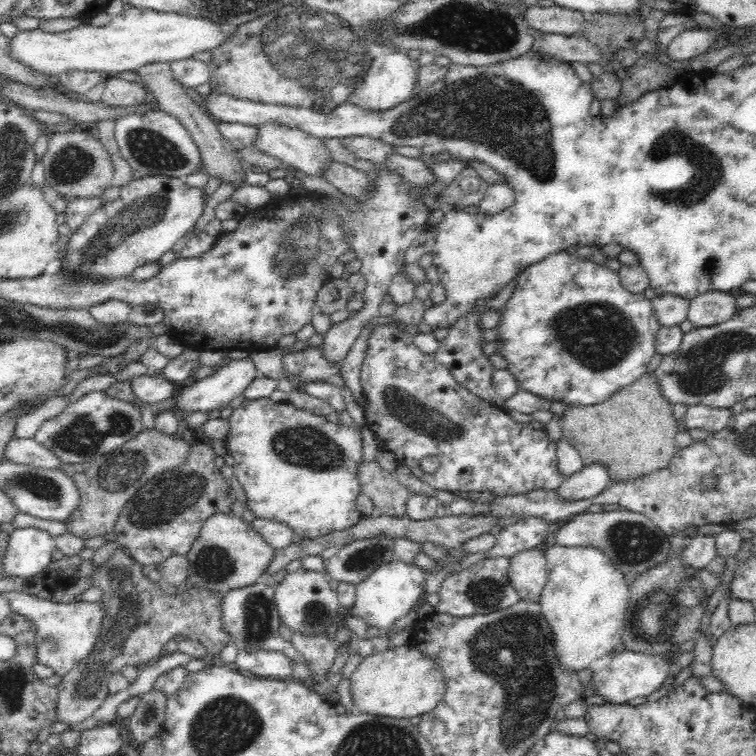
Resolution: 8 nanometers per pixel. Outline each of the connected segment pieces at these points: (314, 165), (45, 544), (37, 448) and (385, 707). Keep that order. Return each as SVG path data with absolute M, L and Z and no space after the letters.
M266 123L258 127L257 136L258 138L256 138L254 147L260 151L261 154L274 157L288 167L291 167L292 170L298 170L302 172L302 174L323 177L327 166L334 161L322 140L294 127Z
M26 526L9 534L7 551L1 560L3 576L32 576L52 560L53 536L41 528Z
M32 438L11 439L5 448L5 456L16 464L29 464L44 470L61 470L64 464L58 456Z
M410 644L365 656L349 679L356 711L392 718L410 719L434 710L446 690L439 662Z

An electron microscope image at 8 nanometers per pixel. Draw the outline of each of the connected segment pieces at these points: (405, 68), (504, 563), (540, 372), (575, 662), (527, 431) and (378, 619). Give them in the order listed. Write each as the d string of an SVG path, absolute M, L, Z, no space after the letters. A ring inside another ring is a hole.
M389 50L387 54L371 59L370 68L347 101L366 110L388 110L414 96L420 67L419 59L410 59L404 51Z
M508 556L480 558L472 566L446 576L437 592L439 601L435 612L450 614L452 617L468 617L478 612L488 614L516 604L521 598L509 579L510 561Z
M560 251L549 254L540 262L527 266L519 273L518 285L513 291L512 297L508 300L506 306L501 311L501 321L498 325L498 353L508 361L508 371L516 377L520 383L520 390L531 392L532 394L544 396L549 401L560 401L567 405L596 405L605 402L612 393L622 387L629 386L642 374L647 372L647 366L651 358L656 354L656 338L658 329L661 327L657 319L651 300L644 297L644 293L634 294L626 290L619 280L619 273L612 271L607 265L598 265L591 260L583 260L578 257L576 252Z
M592 546L548 547L543 553L549 577L539 603L554 633L555 649L565 668L582 670L594 660L613 655L625 628L629 585L615 561Z
M376 324L368 340L368 354L364 358L360 383L366 397L366 423L386 450L395 454L412 475L430 485L432 489L458 492L489 492L501 497L528 493L532 490L558 492L568 477L558 471L556 442L547 431L514 422L499 403L492 405L476 398L459 386L450 370L438 362L434 353L424 353L413 344L413 336L397 324ZM425 456L438 456L440 465L432 473L424 473L420 460Z
M392 560L381 564L355 586L354 613L366 624L379 630L390 630L396 621L407 616L418 596L424 590L427 574L424 569L402 560Z

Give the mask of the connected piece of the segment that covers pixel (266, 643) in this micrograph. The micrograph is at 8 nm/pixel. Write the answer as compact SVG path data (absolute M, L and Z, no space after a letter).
M261 579L250 584L250 586L233 588L223 595L224 597L221 602L222 623L226 627L229 636L232 636L236 648L278 650L283 652L292 661L307 666L305 658L291 641L286 641L280 637L278 628L281 619L276 604L274 584Z

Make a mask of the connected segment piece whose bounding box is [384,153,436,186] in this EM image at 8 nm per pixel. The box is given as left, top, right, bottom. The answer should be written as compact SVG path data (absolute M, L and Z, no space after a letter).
M398 153L386 156L386 166L384 168L392 169L398 173L405 181L414 186L426 186L432 184L436 177L432 171L424 165L424 161L418 158L410 158Z

